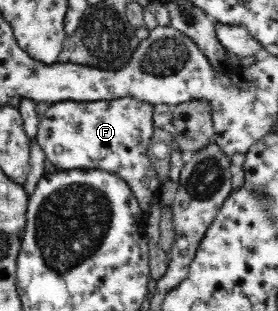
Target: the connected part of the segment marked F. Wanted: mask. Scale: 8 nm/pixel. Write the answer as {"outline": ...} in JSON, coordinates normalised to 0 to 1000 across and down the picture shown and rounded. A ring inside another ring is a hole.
{"outline":[[[468,312],[335,328],[216,325],[183,334],[158,363],[158,376],[140,383],[129,444],[165,511],[198,531],[205,547],[371,543],[421,556],[475,605],[504,650],[507,672],[529,695],[540,688],[532,659],[565,653],[576,627],[576,592],[561,579],[561,547],[525,498],[532,460],[540,460],[554,421],[547,363],[547,334]]]}

